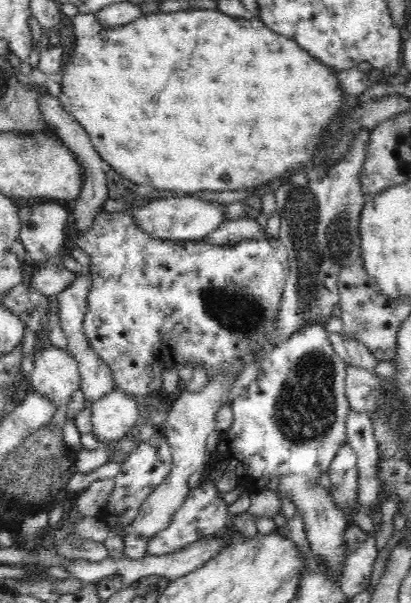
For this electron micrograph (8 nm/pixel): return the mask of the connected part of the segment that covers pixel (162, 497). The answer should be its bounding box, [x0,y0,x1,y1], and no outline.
[122,376,234,560]

